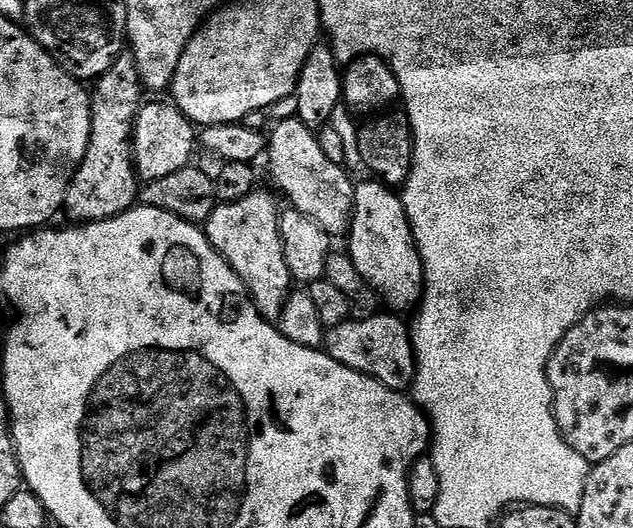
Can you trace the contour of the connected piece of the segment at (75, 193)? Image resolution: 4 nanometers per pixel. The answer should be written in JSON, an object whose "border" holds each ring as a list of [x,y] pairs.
{"border":[[[124,52],[100,78],[94,79],[91,95],[91,135],[89,148],[75,169],[67,189],[63,210],[75,224],[100,222],[116,218],[136,205],[141,189],[140,179],[131,160],[131,130],[145,98],[145,87],[139,81],[137,64]]]}

